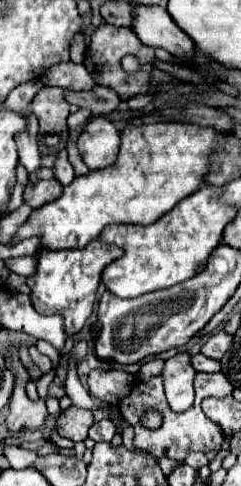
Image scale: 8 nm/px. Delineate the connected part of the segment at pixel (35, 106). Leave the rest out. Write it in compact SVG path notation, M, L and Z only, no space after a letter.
M44 87L32 99L32 113L40 121L40 135L58 135L66 131L70 105L64 101L64 89Z

